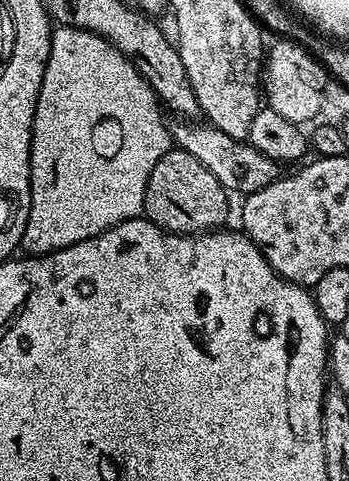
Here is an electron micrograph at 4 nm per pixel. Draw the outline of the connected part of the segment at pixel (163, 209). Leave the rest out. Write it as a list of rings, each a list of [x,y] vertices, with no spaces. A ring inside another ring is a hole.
[[[173,147],[168,150],[158,163],[154,163],[154,171],[150,171],[150,179],[144,196],[143,216],[154,222],[160,229],[170,233],[195,235],[201,231],[216,231],[228,217],[228,190],[194,159],[186,150]]]

